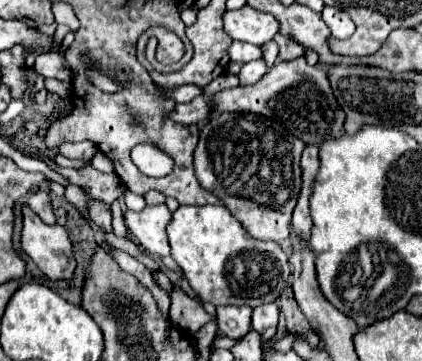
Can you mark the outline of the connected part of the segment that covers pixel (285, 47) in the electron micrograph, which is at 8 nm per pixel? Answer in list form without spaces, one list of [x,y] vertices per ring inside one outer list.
[[[277,33],[273,40],[275,40],[277,46],[279,46],[279,58],[281,58],[281,60],[291,60],[291,58],[297,58],[297,56],[303,56],[303,54],[305,54],[305,48],[303,48],[301,44],[293,42],[293,40],[287,38],[287,36]]]

